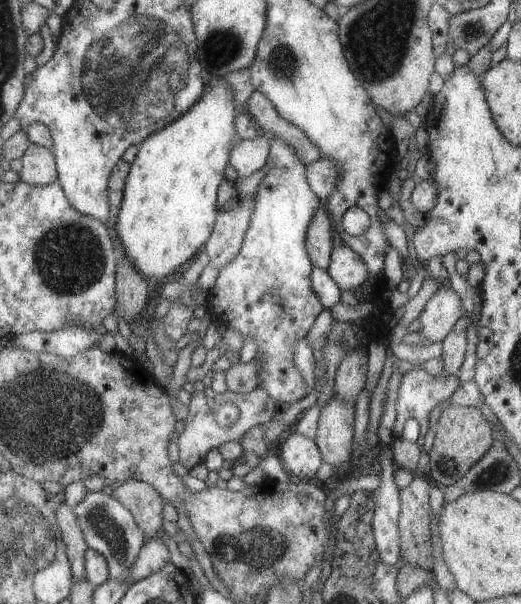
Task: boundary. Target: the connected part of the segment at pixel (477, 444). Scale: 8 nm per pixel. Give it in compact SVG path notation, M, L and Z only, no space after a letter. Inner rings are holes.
M447 404L436 429L427 466L430 470L429 478L441 488L455 484L495 444L492 425L479 407Z

